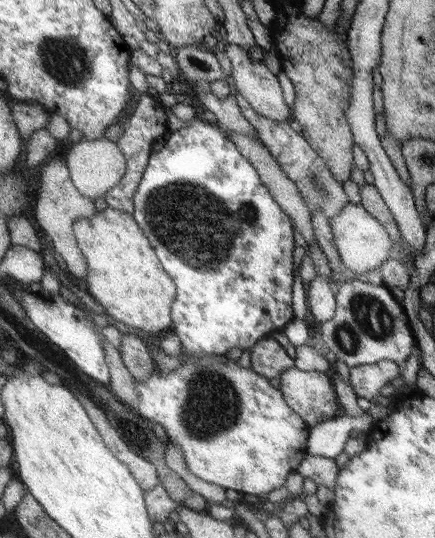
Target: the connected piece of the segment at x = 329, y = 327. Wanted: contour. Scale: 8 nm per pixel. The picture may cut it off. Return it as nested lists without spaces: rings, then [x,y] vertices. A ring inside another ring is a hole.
[[[343,280],[336,287],[337,307],[333,319],[321,323],[323,343],[347,367],[371,365],[383,360],[401,363],[409,357],[415,339],[409,329],[401,305],[393,299],[385,285],[365,283],[363,280]]]

